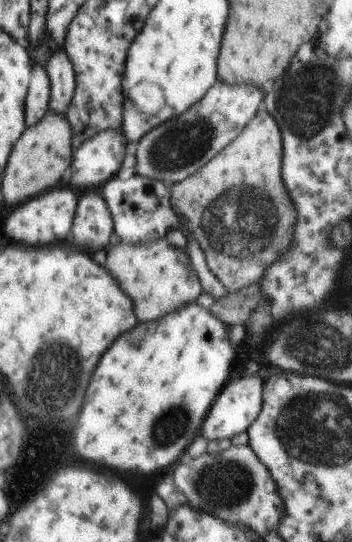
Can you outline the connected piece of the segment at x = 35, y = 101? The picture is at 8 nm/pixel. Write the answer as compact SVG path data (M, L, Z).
M35 66L31 74L31 84L29 84L29 94L27 94L27 106L25 106L25 120L27 126L37 124L47 108L49 108L50 80L45 72L44 66Z

